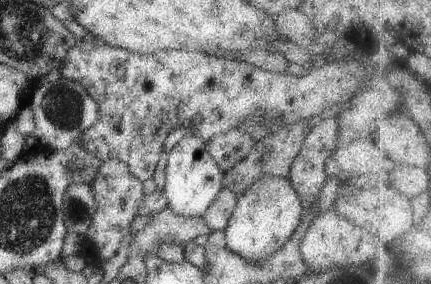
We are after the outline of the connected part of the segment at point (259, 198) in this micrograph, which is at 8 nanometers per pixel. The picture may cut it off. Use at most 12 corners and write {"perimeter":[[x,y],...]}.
{"perimeter":[[289,178],[239,194],[226,248],[261,265],[281,251],[304,206]]}

